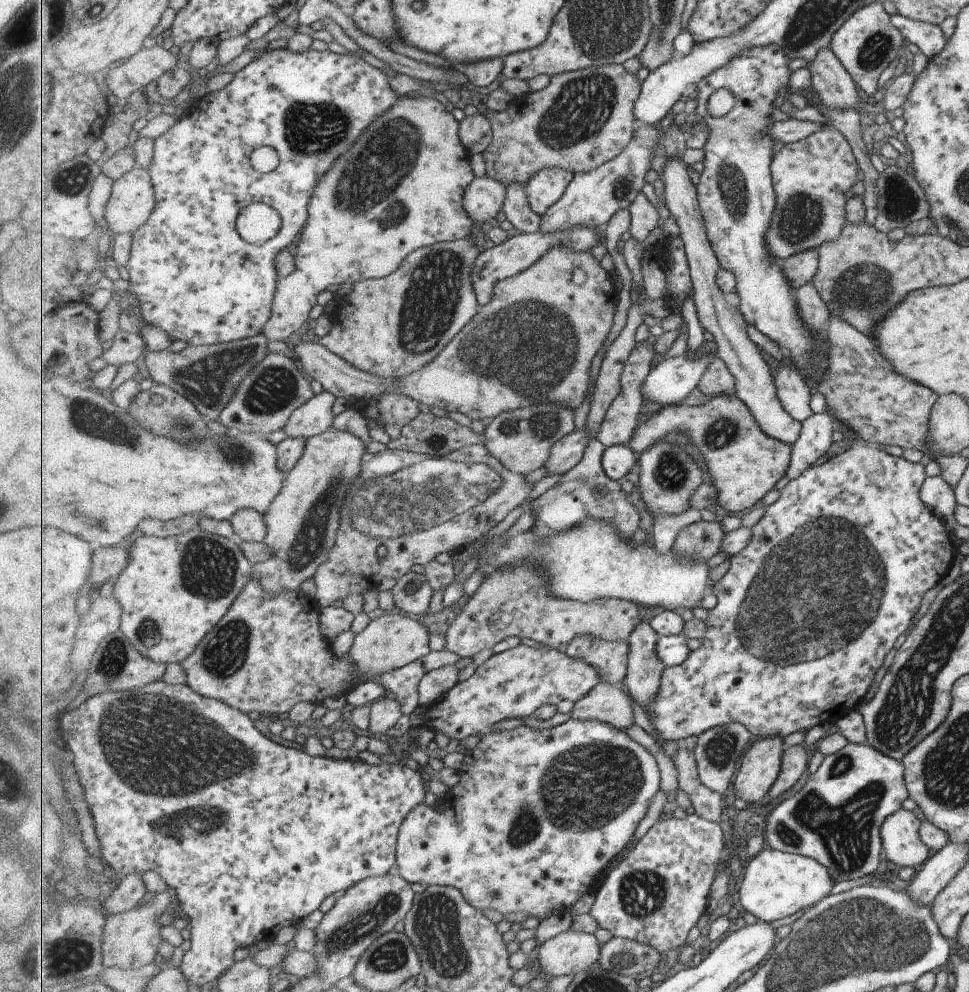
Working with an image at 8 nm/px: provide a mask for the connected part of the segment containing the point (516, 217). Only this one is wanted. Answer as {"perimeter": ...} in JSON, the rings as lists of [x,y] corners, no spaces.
{"perimeter":[[[514,183],[508,189],[505,216],[524,234],[540,233],[543,216],[532,208],[527,186],[528,184]]]}

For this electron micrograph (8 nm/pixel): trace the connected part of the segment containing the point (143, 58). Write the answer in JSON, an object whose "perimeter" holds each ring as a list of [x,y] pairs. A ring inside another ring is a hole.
{"perimeter":[[[163,46],[143,48],[128,61],[107,70],[104,80],[117,100],[130,101],[134,92],[145,92],[146,87],[155,80],[176,70],[179,54],[172,54]]]}

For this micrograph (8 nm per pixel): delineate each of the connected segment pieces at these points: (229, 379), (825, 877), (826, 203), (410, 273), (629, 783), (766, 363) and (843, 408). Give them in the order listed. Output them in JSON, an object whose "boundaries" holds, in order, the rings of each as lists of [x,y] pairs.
{"boundaries":[[[[259,336],[221,343],[213,346],[187,347],[182,352],[149,352],[146,357],[148,371],[156,383],[161,383],[190,398],[194,405],[203,413],[203,416],[220,420],[220,414],[228,404],[232,404],[243,387],[244,380],[264,362],[272,352],[268,351],[269,340]]],[[[765,847],[750,863],[747,874],[739,890],[740,903],[752,915],[761,921],[772,922],[798,914],[804,908],[810,908],[827,899],[835,886],[831,873],[820,861],[800,854],[768,850]]],[[[825,125],[824,128],[810,132],[808,138],[802,138],[800,142],[789,143],[775,156],[775,163],[772,166],[773,180],[779,197],[779,210],[776,211],[775,223],[772,224],[771,237],[768,240],[772,244],[772,252],[780,261],[789,260],[790,256],[810,250],[819,249],[825,243],[838,240],[844,218],[846,218],[846,192],[854,186],[858,164],[852,154],[850,142],[844,137],[834,125]]],[[[470,236],[414,252],[394,276],[358,284],[356,292],[340,302],[343,308],[334,314],[334,330],[322,337],[321,343],[356,368],[385,379],[404,379],[422,370],[434,362],[479,314],[481,304],[473,278],[481,254]]],[[[572,719],[561,726],[540,730],[532,726],[520,726],[516,730],[496,728],[494,732],[485,732],[482,740],[471,752],[466,752],[463,767],[460,769],[461,781],[452,789],[452,797],[446,802],[443,812],[420,804],[404,824],[399,839],[399,863],[396,871],[406,880],[420,883],[427,887],[444,886],[458,888],[468,902],[479,910],[496,910],[503,915],[526,912],[530,917],[548,916],[564,913],[574,908],[584,896],[597,891],[607,877],[606,866],[632,842],[640,826],[648,818],[656,796],[662,790],[662,774],[656,756],[648,748],[639,744],[622,729],[615,725],[598,720]]],[[[669,158],[666,168],[661,171],[661,176],[666,184],[667,206],[671,214],[677,218],[681,229],[680,234],[687,246],[687,255],[691,261],[691,271],[695,280],[694,298],[700,322],[703,328],[716,338],[718,356],[728,363],[730,370],[739,380],[739,389],[736,394],[750,406],[752,414],[759,421],[760,428],[772,438],[795,445],[800,441],[802,423],[790,415],[780,400],[775,378],[775,363],[759,344],[750,338],[745,314],[740,308],[732,306],[735,298],[726,294],[718,284],[717,276],[723,266],[709,239],[699,199],[699,188],[692,182],[688,165],[680,158]]],[[[829,314],[829,318],[830,326],[826,336],[831,341],[830,366],[828,366],[826,378],[823,378],[824,382],[817,384],[815,388],[815,391],[826,399],[829,416],[834,418],[834,421],[838,416],[840,422],[846,422],[848,426],[852,426],[852,429],[856,430],[856,436],[860,436],[870,446],[895,445],[903,450],[916,449],[926,452],[930,414],[939,395],[934,390],[922,384],[910,382],[908,378],[898,374],[894,366],[886,362],[886,358],[882,358],[882,354],[878,352],[878,346],[863,336],[862,332],[852,328],[846,320],[832,314]]]]}

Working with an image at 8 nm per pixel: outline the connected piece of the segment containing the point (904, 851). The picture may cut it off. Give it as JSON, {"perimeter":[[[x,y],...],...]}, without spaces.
{"perimeter":[[[900,809],[888,816],[880,828],[884,861],[896,866],[921,867],[930,850],[920,840],[922,821],[913,811]]]}

